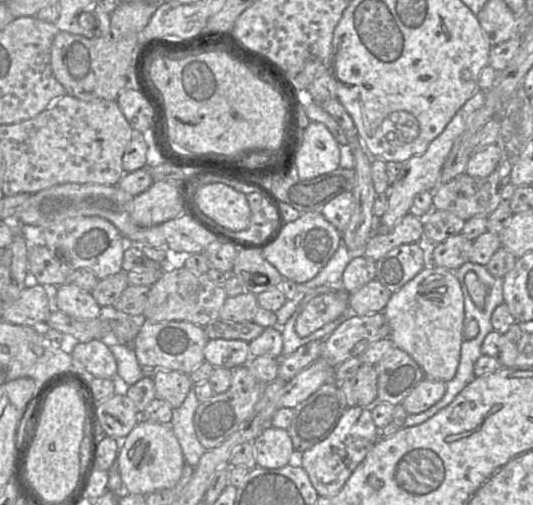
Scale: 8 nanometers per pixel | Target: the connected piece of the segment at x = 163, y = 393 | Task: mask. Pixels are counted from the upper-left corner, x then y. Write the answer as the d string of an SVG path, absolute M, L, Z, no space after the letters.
M159 370L152 377L155 396L165 400L173 409L178 408L185 400L194 383L181 371Z

